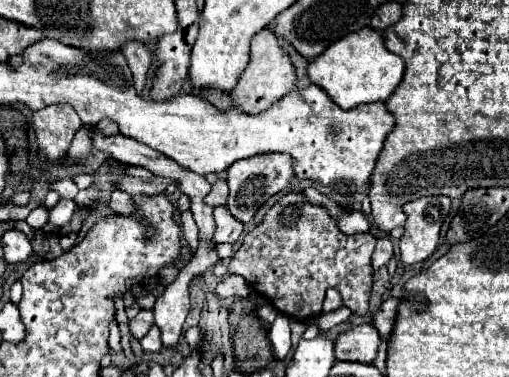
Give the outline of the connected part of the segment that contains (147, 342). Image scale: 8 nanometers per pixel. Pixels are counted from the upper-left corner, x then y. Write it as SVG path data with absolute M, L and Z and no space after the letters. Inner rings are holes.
M152 326L152 330L140 340L144 352L158 352L162 348L162 342L160 342L160 330L158 326Z

